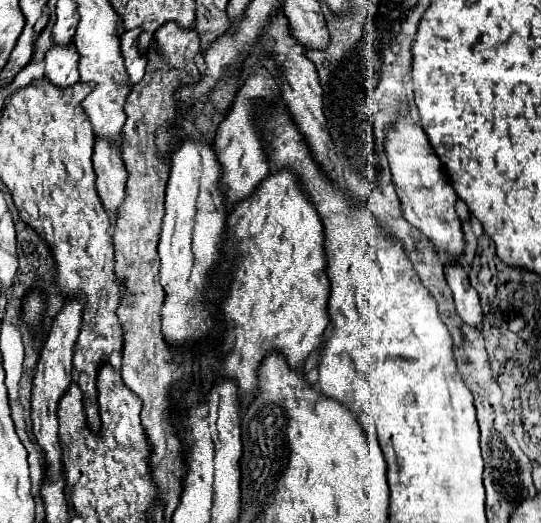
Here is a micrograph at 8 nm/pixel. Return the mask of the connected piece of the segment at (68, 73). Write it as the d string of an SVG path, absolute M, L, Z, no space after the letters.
M52 47L44 57L46 69L44 79L48 79L54 87L66 89L78 83L78 53L76 47Z

